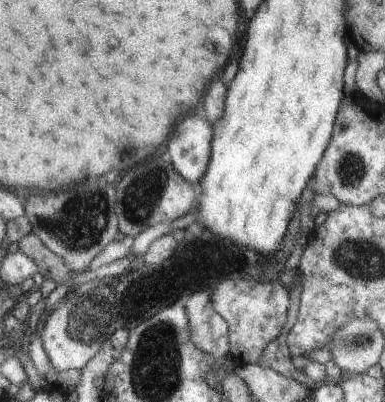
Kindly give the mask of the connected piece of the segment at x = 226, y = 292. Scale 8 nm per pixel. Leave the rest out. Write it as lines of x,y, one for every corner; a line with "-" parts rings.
241,278
220,281
212,291
212,306
214,310
228,323
229,354
238,364
255,364
261,358
261,353
271,341
281,335
281,329
287,321
289,291
279,280
265,280
261,282
255,278

